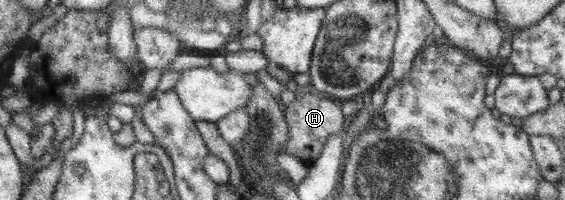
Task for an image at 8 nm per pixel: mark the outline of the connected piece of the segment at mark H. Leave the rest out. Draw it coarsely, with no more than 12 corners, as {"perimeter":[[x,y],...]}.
{"perimeter":[[305,92],[281,106],[281,152],[311,164],[348,119],[340,100]]}

